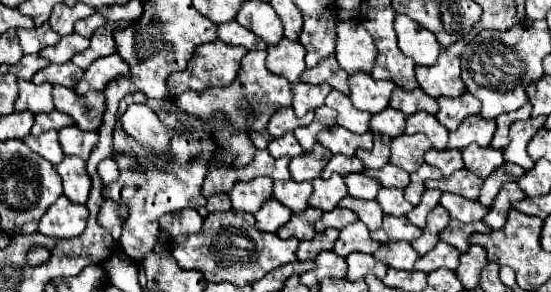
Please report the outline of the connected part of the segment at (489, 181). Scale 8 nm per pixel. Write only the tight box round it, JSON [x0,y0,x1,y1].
[477,170,505,206]

